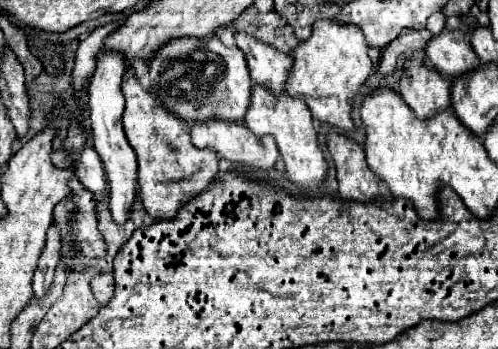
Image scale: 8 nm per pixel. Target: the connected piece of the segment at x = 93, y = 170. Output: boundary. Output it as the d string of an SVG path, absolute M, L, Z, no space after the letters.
M84 147L84 151L80 155L76 155L76 159L80 159L80 167L76 171L76 177L80 179L80 183L92 191L92 193L102 193L106 191L106 175L104 175L104 167L100 157L96 155L96 151L90 147Z

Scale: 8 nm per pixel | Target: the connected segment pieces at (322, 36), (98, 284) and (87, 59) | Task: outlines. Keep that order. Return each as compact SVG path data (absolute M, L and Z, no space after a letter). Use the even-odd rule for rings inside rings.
M316 21L308 41L300 43L292 53L292 75L284 87L286 95L304 99L312 117L320 123L334 125L338 129L354 129L352 101L358 95L364 81L374 71L374 63L368 57L368 45L358 27L342 25L336 21Z
M102 273L92 279L92 293L100 305L106 305L114 295L114 277L112 273Z
M110 21L102 27L96 27L88 39L84 39L76 51L76 67L74 67L74 85L84 79L84 75L92 75L96 69L96 55L100 53L100 43L104 37L112 31L116 31L122 25L122 21Z

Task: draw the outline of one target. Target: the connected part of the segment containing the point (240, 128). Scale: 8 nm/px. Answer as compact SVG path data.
M200 123L192 127L192 145L198 149L212 149L218 157L224 157L236 165L248 165L254 171L272 171L280 153L276 151L276 143L272 139L256 139L246 125L232 125L232 123Z

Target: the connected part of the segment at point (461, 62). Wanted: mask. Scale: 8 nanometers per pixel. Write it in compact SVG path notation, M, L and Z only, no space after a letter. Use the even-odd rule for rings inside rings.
M442 31L440 35L434 35L432 43L426 47L426 57L432 69L446 79L472 73L482 65L462 31Z

